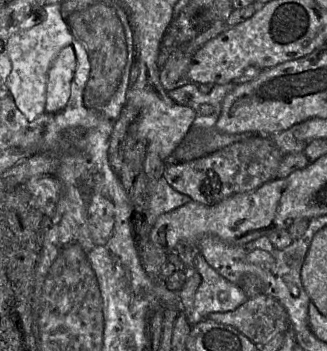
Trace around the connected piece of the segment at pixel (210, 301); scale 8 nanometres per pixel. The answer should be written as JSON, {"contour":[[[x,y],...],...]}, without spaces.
{"contour":[[[200,253],[195,256],[193,266],[187,268],[178,256],[169,254],[167,260],[172,263],[176,270],[183,271],[195,269],[201,276],[193,300],[194,314],[207,318],[211,313],[233,311],[243,304],[248,297],[242,289],[210,267]]]}

